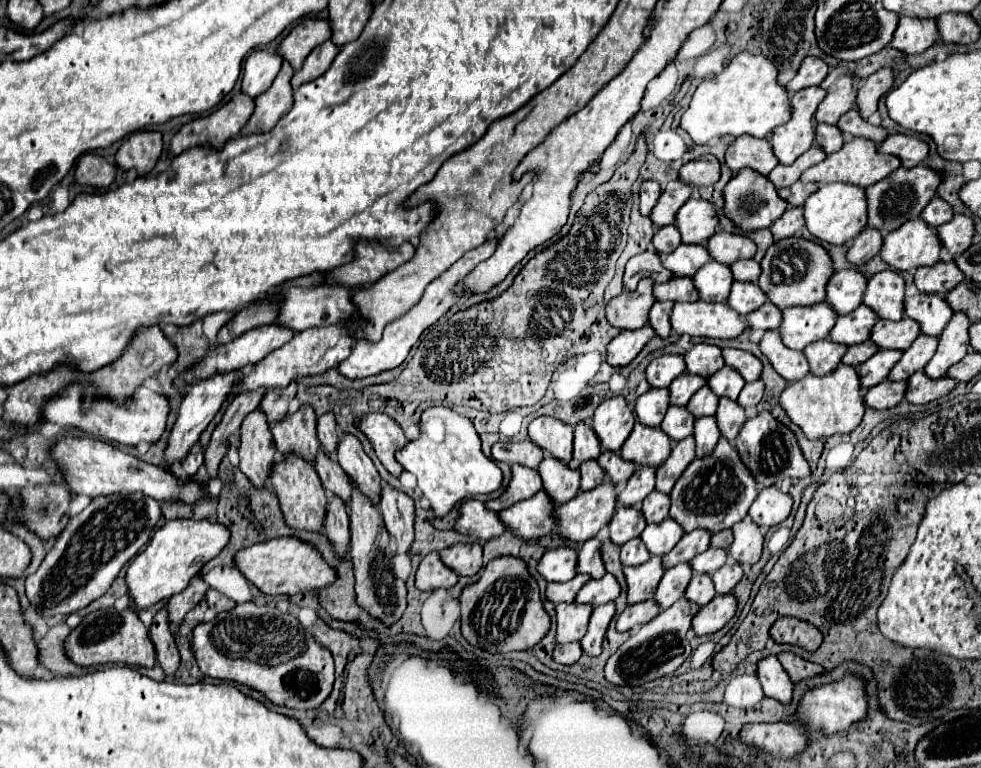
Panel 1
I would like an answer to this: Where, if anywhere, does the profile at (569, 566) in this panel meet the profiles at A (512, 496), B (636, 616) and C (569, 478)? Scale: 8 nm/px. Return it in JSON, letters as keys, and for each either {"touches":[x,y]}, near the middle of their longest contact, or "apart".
{"A":"apart","B":"apart","C":"apart"}

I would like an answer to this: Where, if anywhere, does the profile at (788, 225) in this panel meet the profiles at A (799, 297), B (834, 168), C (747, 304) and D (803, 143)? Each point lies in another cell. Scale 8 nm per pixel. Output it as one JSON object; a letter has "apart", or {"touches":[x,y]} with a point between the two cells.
{"A":{"touches":[784,238]},"B":"apart","C":"apart","D":"apart"}

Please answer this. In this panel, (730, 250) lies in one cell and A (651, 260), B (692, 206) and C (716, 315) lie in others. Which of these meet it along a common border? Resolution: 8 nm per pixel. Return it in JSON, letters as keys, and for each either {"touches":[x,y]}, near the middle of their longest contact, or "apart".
{"A":"apart","B":{"touches":[711,236]},"C":"apart"}

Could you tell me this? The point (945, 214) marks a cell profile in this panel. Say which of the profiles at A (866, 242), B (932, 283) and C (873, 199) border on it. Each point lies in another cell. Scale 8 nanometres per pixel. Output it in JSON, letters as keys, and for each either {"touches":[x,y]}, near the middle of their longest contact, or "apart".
{"A":"apart","B":"apart","C":{"touches":[925,206]}}

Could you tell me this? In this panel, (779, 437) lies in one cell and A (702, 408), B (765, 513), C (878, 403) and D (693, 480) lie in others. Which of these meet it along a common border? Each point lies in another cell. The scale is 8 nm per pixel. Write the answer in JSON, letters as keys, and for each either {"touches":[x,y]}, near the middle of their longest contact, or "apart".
{"A":"apart","B":{"touches":[769,486]},"C":"apart","D":{"touches":[745,466]}}

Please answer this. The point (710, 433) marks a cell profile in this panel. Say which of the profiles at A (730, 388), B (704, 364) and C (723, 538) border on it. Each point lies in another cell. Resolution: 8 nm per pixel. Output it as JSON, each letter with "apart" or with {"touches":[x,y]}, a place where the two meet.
{"A":"apart","B":"apart","C":"apart"}

